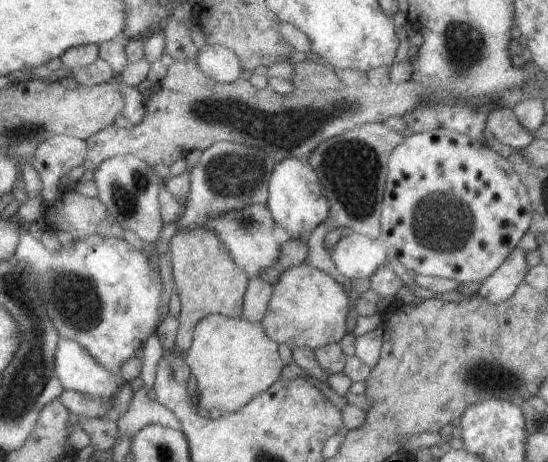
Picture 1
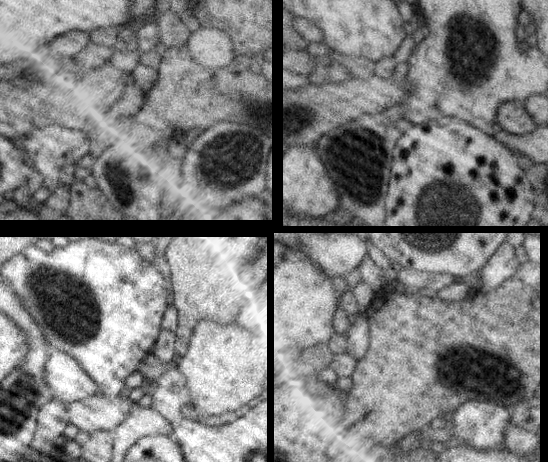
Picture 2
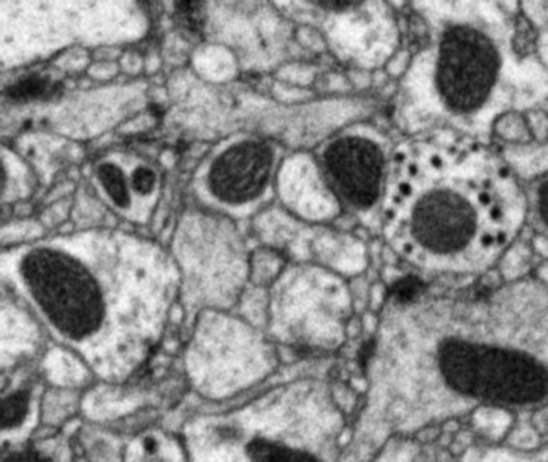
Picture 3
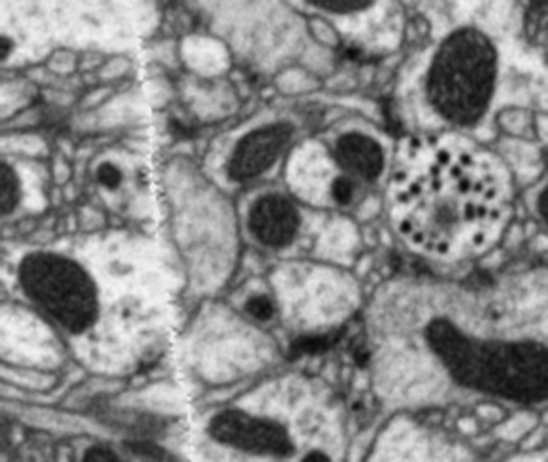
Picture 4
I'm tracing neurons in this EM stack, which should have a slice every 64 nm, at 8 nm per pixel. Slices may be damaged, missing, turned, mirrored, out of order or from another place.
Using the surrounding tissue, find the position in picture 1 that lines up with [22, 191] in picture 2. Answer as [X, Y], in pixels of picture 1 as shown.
[21, 199]

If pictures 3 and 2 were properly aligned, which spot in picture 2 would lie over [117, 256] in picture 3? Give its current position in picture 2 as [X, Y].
[113, 265]

